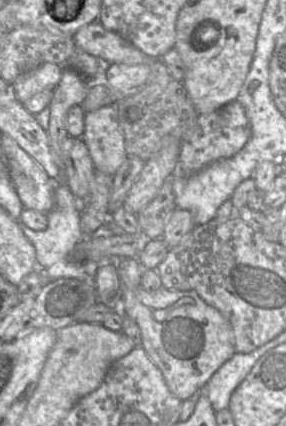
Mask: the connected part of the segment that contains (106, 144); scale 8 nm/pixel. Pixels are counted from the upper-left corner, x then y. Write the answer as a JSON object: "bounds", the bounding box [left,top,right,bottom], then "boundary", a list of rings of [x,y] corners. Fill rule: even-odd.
{"bounds":[78,104,127,175],"boundary":[[[115,104],[103,106],[95,111],[86,113],[84,133],[78,138],[81,138],[86,144],[95,169],[105,174],[114,175],[127,157],[123,129],[118,119]]]}

